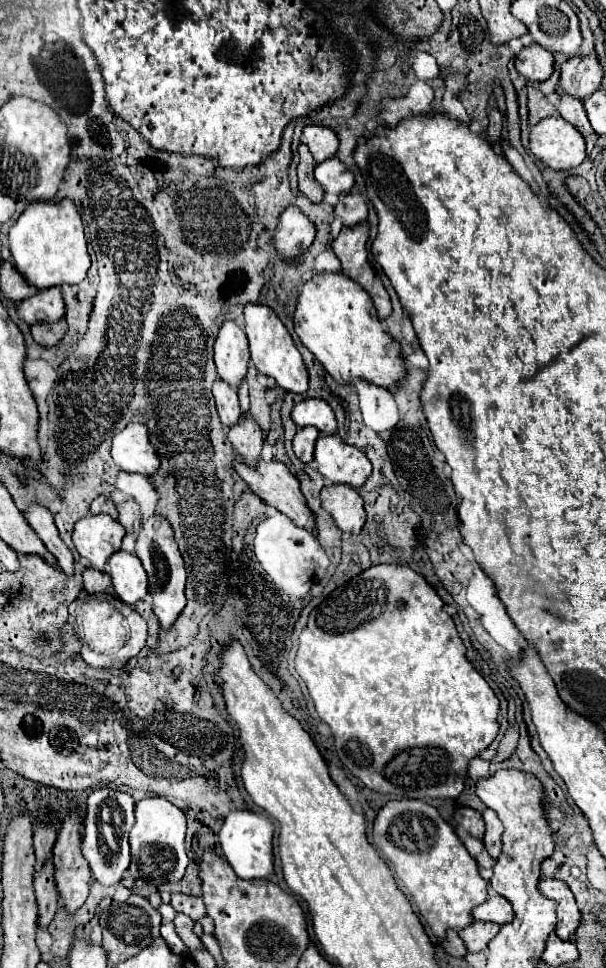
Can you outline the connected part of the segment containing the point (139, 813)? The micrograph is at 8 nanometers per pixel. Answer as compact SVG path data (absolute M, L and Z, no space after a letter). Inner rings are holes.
M148 797L136 803L136 823L130 831L132 863L130 873L134 879L142 879L156 887L164 883L176 883L182 879L188 865L188 855L184 849L186 837L186 815L164 797Z

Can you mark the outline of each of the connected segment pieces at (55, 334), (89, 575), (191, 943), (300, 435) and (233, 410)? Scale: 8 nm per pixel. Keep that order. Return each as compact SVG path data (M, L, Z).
M66 319L62 321L54 321L54 323L42 323L42 325L32 325L30 333L34 337L36 343L44 345L44 347L52 347L56 345L64 333L66 333Z
M88 567L88 569L84 569L82 577L84 577L84 591L86 593L108 593L108 595L114 595L112 581L110 581L110 577L106 573Z
M178 913L176 917L174 917L174 927L176 927L176 933L180 935L180 939L186 943L186 947L188 949L202 949L204 945L202 945L202 941L192 933L192 927L194 927L194 921L190 919L190 917L186 917L186 915L182 915L182 913Z
M302 427L294 437L294 453L302 463L310 463L314 457L314 443L318 439L318 429Z
M218 379L214 381L214 399L216 399L216 409L218 409L218 415L222 419L222 425L224 427L230 427L238 421L240 417L240 405L238 405L238 395L236 395L236 389L232 389L226 381Z

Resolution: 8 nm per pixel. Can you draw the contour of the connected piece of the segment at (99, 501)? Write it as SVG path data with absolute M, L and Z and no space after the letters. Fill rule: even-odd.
M98 495L98 497L92 501L90 513L94 513L94 515L96 515L96 513L106 513L106 515L110 515L112 519L118 517L118 511L116 511L112 499L110 499L110 497L104 497L104 495Z

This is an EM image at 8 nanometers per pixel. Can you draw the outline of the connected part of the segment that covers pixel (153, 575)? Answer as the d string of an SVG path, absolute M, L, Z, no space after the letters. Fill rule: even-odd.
M150 517L142 521L138 541L136 541L138 557L148 573L148 593L152 595L152 611L158 617L158 623L162 629L170 629L174 621L180 617L182 609L186 607L184 597L184 585L186 585L186 569L182 555L178 551L178 545L174 541L174 533L162 517Z

